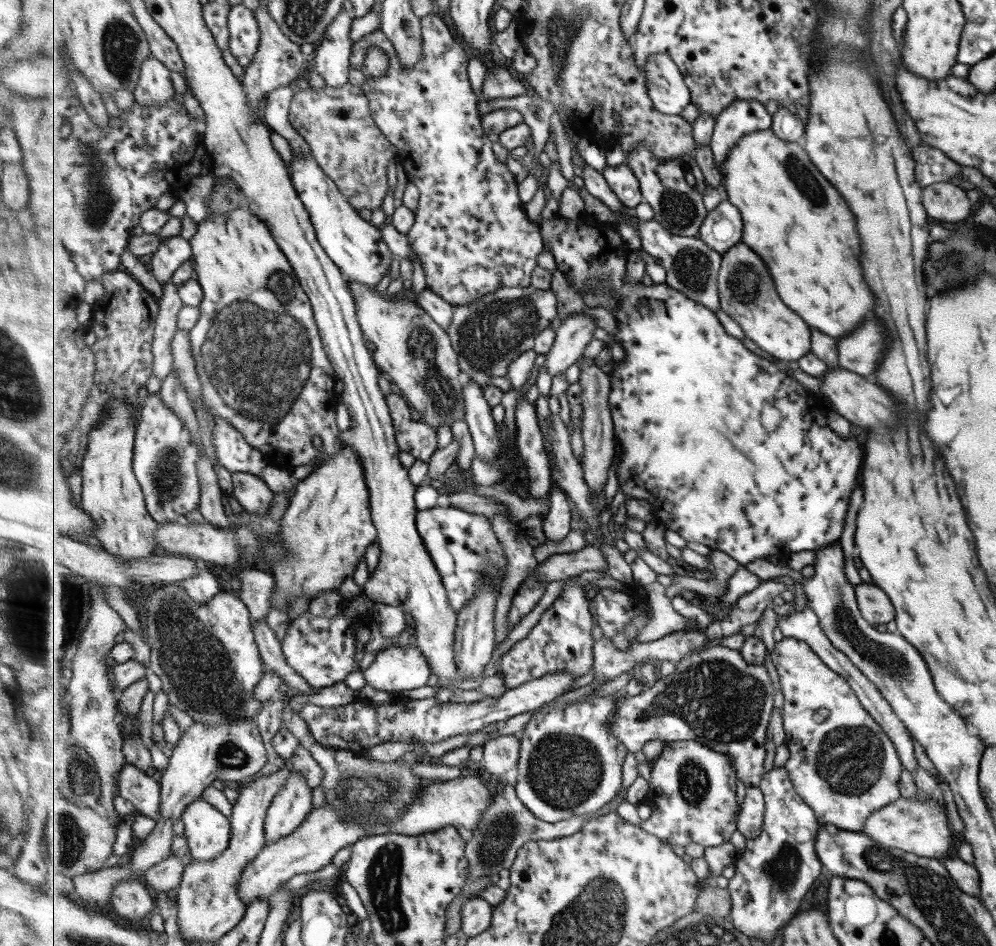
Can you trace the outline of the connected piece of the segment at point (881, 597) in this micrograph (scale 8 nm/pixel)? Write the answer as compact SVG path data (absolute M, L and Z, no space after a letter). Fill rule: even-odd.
M874 583L855 585L858 610L872 626L886 624L894 619L894 608L887 595Z

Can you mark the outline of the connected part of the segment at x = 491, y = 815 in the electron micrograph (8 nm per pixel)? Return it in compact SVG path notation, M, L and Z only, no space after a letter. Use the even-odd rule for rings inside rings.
M505 783L496 790L496 794L495 802L486 810L487 814L483 814L483 822L479 822L479 828L475 831L473 839L466 843L465 854L469 861L468 882L482 876L490 876L494 882L497 882L501 870L510 870L513 866L518 852L524 844L532 840L559 839L580 832L583 826L593 818L616 812L617 805L627 800L628 790L621 790L617 794L617 798L603 806L597 813L589 813L557 823L549 823L536 818L519 799L517 792L513 788L508 788Z

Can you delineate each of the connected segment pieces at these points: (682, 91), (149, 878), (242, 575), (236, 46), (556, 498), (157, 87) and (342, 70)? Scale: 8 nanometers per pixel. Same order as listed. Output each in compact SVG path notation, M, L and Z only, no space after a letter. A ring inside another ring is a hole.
M653 53L643 67L657 109L665 114L683 114L692 103L692 94L674 59L665 53Z
M174 852L150 868L143 876L146 886L153 892L173 891L180 886L187 866Z
M244 566L236 575L241 581L238 592L241 600L248 606L253 623L267 619L272 609L272 596L276 591L276 582L273 575L266 570Z
M244 4L232 7L228 25L231 31L230 51L247 68L256 57L262 34L255 14Z
M553 482L551 492L550 511L547 518L543 518L543 531L547 540L560 542L572 530L571 518L575 516L575 510L572 509L567 493L556 482Z
M150 56L142 66L141 79L133 90L136 102L145 106L163 106L175 96L171 71L158 58Z
M343 10L328 26L322 40L315 45L316 57L314 58L314 66L316 71L324 82L333 88L341 88L350 83L352 72L350 58L353 54L355 42L351 41L351 38L349 38L349 32L351 32L351 24L353 24L354 17L353 12Z

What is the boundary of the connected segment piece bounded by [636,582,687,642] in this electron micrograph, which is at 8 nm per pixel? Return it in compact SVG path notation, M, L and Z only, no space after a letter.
M655 582L644 586L645 592L649 595L649 605L651 605L651 622L647 624L643 634L637 634L639 642L651 642L659 640L668 634L685 631L687 624L683 622L683 617L673 608L671 598L665 592L665 586Z

